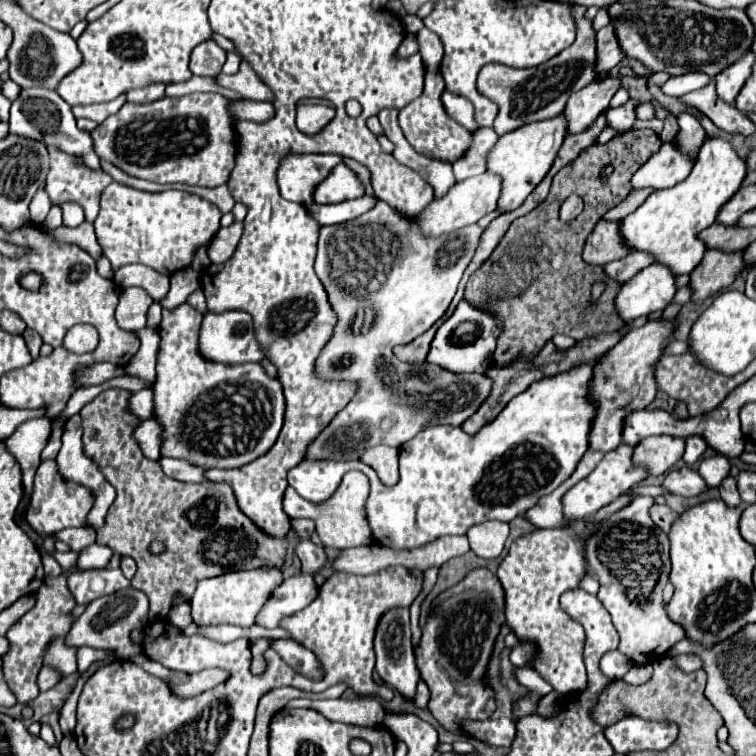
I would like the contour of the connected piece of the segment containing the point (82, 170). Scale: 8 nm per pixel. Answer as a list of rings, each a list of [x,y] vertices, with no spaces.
[[[56,146],[48,148],[50,157],[50,168],[48,172],[48,180],[46,180],[46,190],[52,198],[54,204],[62,204],[62,202],[76,202],[78,206],[84,208],[84,214],[86,214],[86,220],[88,222],[94,222],[96,216],[98,216],[98,210],[100,210],[100,196],[104,192],[104,188],[112,182],[112,178],[98,170],[90,170],[88,166],[81,164],[77,165],[74,156],[66,154],[61,150],[58,150]]]

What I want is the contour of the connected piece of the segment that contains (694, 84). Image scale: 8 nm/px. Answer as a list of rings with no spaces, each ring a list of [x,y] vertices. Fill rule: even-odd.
[[[682,74],[682,76],[674,76],[670,82],[662,84],[662,92],[666,96],[682,96],[682,94],[688,94],[692,90],[698,90],[702,86],[706,86],[710,82],[710,76],[706,74]]]

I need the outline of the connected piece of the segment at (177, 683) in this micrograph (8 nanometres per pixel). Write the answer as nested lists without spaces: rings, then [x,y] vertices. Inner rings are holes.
[[[138,654],[138,658],[136,656],[130,658],[130,662],[138,664],[142,670],[146,670],[150,674],[156,674],[156,678],[162,678],[168,684],[168,688],[172,690],[172,694],[178,698],[192,698],[226,680],[226,672],[222,672],[218,668],[204,670],[198,674],[184,674],[184,672],[174,672],[174,670],[162,668],[158,662],[146,658],[144,654]]]

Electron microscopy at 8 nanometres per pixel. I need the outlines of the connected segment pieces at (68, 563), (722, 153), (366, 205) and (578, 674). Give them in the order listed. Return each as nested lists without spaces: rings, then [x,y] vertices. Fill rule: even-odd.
[[[54,550],[52,555],[62,567],[62,574],[66,573],[73,565],[75,565],[78,558],[78,554],[73,551],[58,552]]]
[[[708,138],[686,180],[670,190],[652,192],[640,208],[620,220],[620,238],[624,246],[632,252],[650,254],[654,264],[670,268],[674,276],[690,274],[706,252],[706,246],[698,240],[698,232],[714,224],[718,210],[740,188],[744,176],[746,164],[738,158],[730,142],[722,138]]]
[[[362,196],[358,200],[338,202],[338,204],[310,204],[308,210],[318,224],[342,224],[352,218],[358,218],[374,206],[374,198]]]
[[[584,520],[564,530],[536,530],[512,542],[508,556],[498,566],[498,580],[506,594],[506,624],[518,640],[534,642],[538,648],[532,668],[552,688],[564,696],[578,694],[586,688],[586,666],[582,662],[584,630],[560,608],[560,594],[578,586],[584,576],[584,556],[576,544],[576,534],[590,534]]]

